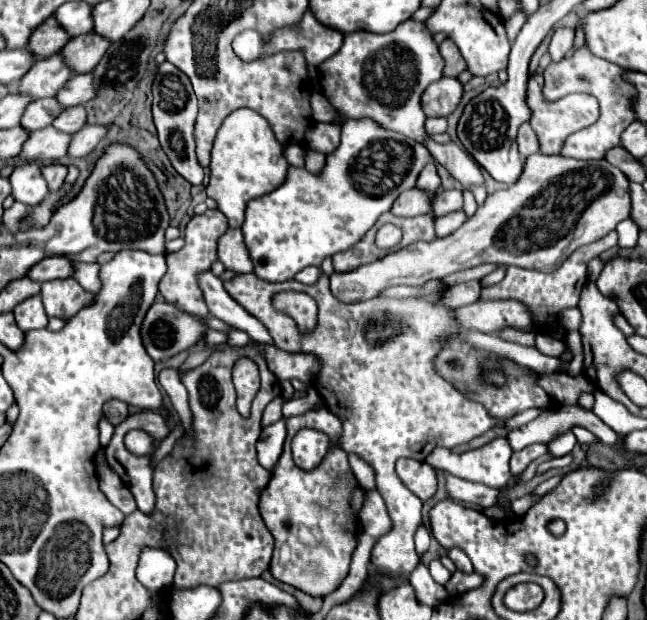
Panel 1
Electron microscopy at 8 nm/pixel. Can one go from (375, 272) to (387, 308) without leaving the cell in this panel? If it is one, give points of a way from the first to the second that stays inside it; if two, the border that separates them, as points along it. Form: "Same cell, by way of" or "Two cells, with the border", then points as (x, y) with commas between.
Two cells, with the border (329, 276), (329, 290), (332, 292), (332, 295), (342, 303), (364, 302), (368, 299), (380, 297)

